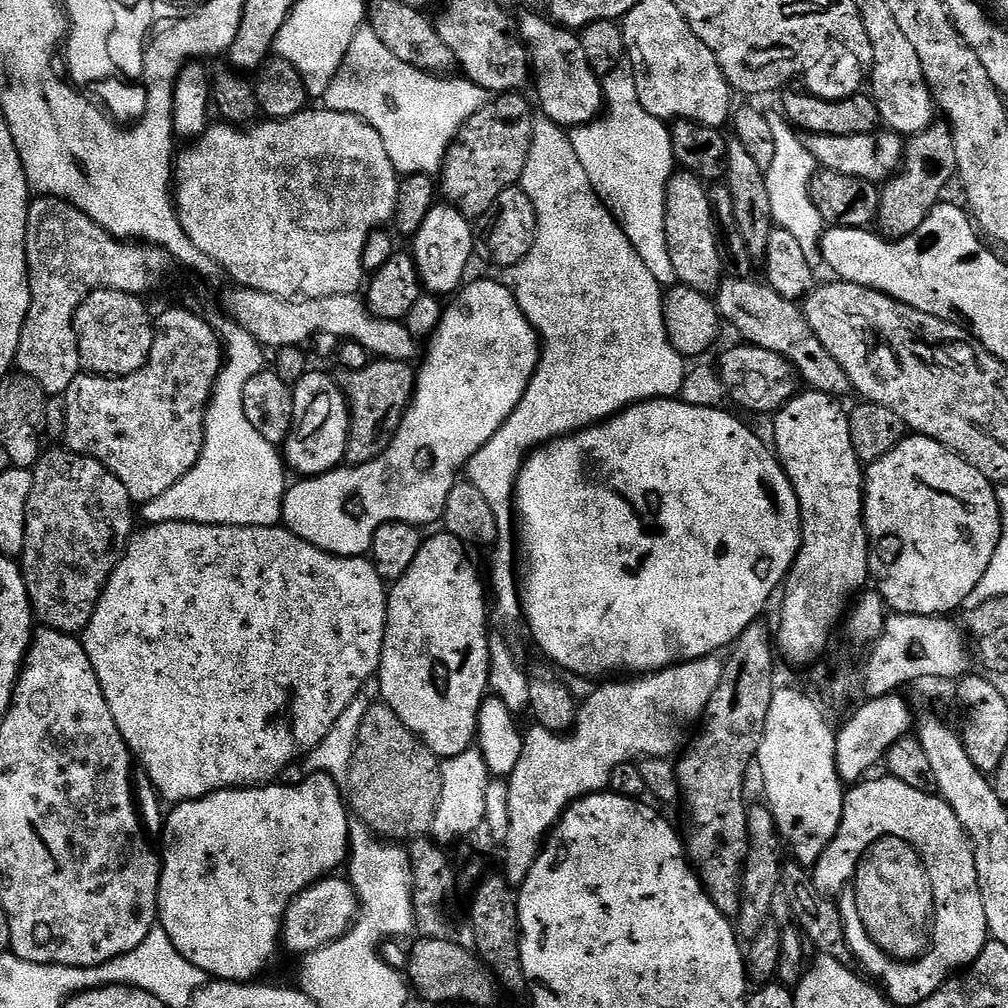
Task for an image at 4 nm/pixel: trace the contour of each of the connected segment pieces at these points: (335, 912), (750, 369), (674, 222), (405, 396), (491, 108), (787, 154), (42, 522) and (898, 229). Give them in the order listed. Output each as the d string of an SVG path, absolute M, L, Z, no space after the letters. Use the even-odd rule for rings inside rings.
M325 878L317 880L312 887L300 893L288 908L282 929L282 940L292 952L307 954L340 940L348 932L350 925L358 916L356 890L347 879Z
M740 342L737 348L730 349L718 363L718 371L727 399L741 404L748 412L775 414L798 391L798 373L789 360L747 342Z
M677 171L668 181L666 244L670 250L670 260L674 262L677 281L705 294L715 293L725 271L716 231L712 197L705 181L690 171Z
M373 359L362 370L349 372L340 370L334 379L348 399L348 406L352 413L352 430L348 439L349 465L365 464L367 460L374 460L381 452L388 449L390 430L400 425L405 410L412 402L416 393L417 369L406 360Z
M500 94L489 99L484 107L479 108L464 123L460 135L453 140L448 153L444 155L442 171L438 176L438 188L443 199L453 208L457 208L463 216L479 218L482 214L486 214L486 210L490 210L490 206L494 206L494 202L498 202L498 194L502 194L502 190L519 185L530 154L534 123L532 108L528 105L527 98L520 95L524 94Z
M783 111L767 113L770 130L774 134L774 162L766 169L766 190L770 190L770 210L779 227L790 230L802 246L806 258L813 266L821 263L820 238L826 231L822 214L818 214L816 199L812 196L812 180L818 171L814 154L805 146ZM796 135L798 135L796 137Z
M48 452L32 472L32 489L26 506L26 542L22 571L35 619L41 625L69 634L83 633L134 535L134 502L122 482L105 464L77 452Z
M933 122L925 132L907 137L904 162L899 172L880 188L878 228L889 238L914 234L937 204L941 203L944 187L957 179L956 150L952 129L944 122Z

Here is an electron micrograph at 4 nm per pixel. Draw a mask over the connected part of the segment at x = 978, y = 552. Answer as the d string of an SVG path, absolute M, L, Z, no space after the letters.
M909 435L890 454L878 458L867 465L864 478L864 525L868 531L868 571L877 576L875 587L884 598L885 605L893 613L922 614L923 616L942 616L952 614L961 604L967 605L970 594L978 582L982 582L982 574L986 574L986 566L990 566L990 558L994 558L994 550L1000 541L1000 503L996 500L997 489L991 480L987 480L981 472L968 460L964 460L957 452L942 446L928 436Z

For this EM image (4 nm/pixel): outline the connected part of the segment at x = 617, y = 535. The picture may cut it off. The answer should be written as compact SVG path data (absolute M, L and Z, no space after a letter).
M657 398L657 399L654 399L654 400L646 400L646 401L643 401L643 402L641 402L641 403L639 403L639 404L633 404L633 405L631 405L631 406L629 406L629 407L627 407L627 408L625 408L625 409L624 409L624 411L623 411L623 412L617 412L617 413L616 413L616 415L615 415L615 416L613 416L613 417L612 417L612 419L610 419L610 420L606 420L606 421L604 421L604 423L603 423L603 424L593 424L593 425L592 425L592 427L590 427L590 428L584 428L584 429L582 429L582 431L581 431L581 432L573 432L573 433L572 433L572 435L570 435L570 436L561 436L561 437L560 437L560 439L558 439L558 440L554 440L554 441L552 441L552 443L550 443L550 444L546 444L546 445L543 445L543 446L541 446L541 447L539 447L539 448L537 448L537 449L536 449L536 451L535 451L535 452L533 452L533 453L531 453L531 455L529 455L529 457L528 457L528 459L527 459L527 460L525 460L525 462L524 462L524 464L523 464L523 465L522 465L522 467L520 467L520 477L518 477L518 479L516 479L516 494L515 494L515 497L514 497L514 512L515 512L515 515L516 515L516 516L517 516L517 517L518 517L518 548L519 548L519 551L520 551L520 552L521 552L521 553L522 553L522 607L523 607L523 609L524 609L524 620L525 620L525 621L526 621L526 624L529 624L529 626L530 626L530 627L532 627L532 636L533 636L533 638L534 638L534 639L536 639L536 642L537 642L537 644L538 644L538 645L539 645L539 646L540 646L540 647L541 647L541 648L542 648L542 649L543 649L543 650L544 650L544 651L545 651L545 652L546 652L546 653L547 653L547 654L548 654L548 656L549 656L549 658L550 658L550 659L552 659L552 660L553 660L553 662L554 662L554 663L556 663L556 664L558 664L558 665L559 665L559 666L560 666L560 667L562 667L562 668L565 668L565 670L566 670L566 671L568 671L568 672L573 672L573 674L574 674L574 675L576 675L576 676L604 676L604 677L600 677L600 678L608 678L608 677L611 677L611 676L608 676L608 675L610 675L610 674L611 674L611 672L632 672L632 673L628 673L628 674L651 674L651 673L654 673L654 672L659 672L659 671L660 671L660 669L662 669L662 668L670 668L670 667L672 667L672 665L673 665L673 664L684 664L684 663L685 663L685 662L687 662L687 660L700 660L700 659L702 659L702 658L703 658L703 656L711 656L711 655L713 655L713 654L716 654L716 653L719 653L719 652L720 652L720 651L721 651L721 650L720 650L720 649L719 649L719 648L724 648L724 647L726 647L726 648L725 648L725 649L727 649L727 648L728 648L728 647L729 647L729 646L732 646L732 645L735 645L735 643L736 643L736 639L737 639L737 638L738 638L738 637L740 637L740 635L741 635L741 634L742 634L742 630L746 630L746 626L750 626L750 625L751 625L751 624L753 624L753 623L754 623L754 622L755 622L755 621L756 621L756 620L758 620L758 619L761 619L761 616L762 616L762 613L760 613L760 611L762 611L762 610L763 610L763 608L764 608L764 607L766 607L766 606L767 606L767 604L768 604L768 599L770 599L770 598L771 598L771 596L772 596L772 595L774 595L774 594L775 594L775 592L776 592L776 595L777 595L777 592L778 592L778 589L779 589L779 588L780 588L780 587L781 587L781 585L783 585L783 584L784 584L784 583L785 583L785 581L787 581L787 578L788 578L788 573L789 573L789 572L791 572L791 571L792 571L792 564L793 564L793 562L794 562L794 561L796 561L796 555L798 555L798 553L799 553L799 552L800 552L800 541L801 541L801 540L803 540L803 539L804 539L804 523L803 523L803 521L801 521L801 520L800 520L800 502L799 502L799 500L798 500L798 498L797 498L797 497L796 497L796 491L795 491L795 490L794 490L794 486L793 486L793 485L792 485L792 483L791 483L791 482L790 482L790 478L789 478L789 477L788 477L788 475L786 475L786 474L785 474L785 472L784 472L784 467L782 467L782 466L781 466L781 465L780 465L780 461L779 461L779 459L778 459L778 457L777 457L777 455L776 455L776 453L775 453L775 451L773 451L773 449L772 449L772 448L771 448L771 447L769 447L769 445L768 445L768 444L767 444L767 443L765 443L765 444L766 444L766 445L764 445L764 444L763 444L763 442L762 442L762 441L760 441L760 440L759 440L759 438L758 438L758 437L756 437L756 436L755 436L755 434L754 434L754 433L752 433L752 432L751 432L751 430L750 430L750 429L748 429L748 428L747 428L747 426L746 426L746 425L744 425L744 424L743 424L743 422L742 422L742 421L740 421L740 420L739 420L739 418L738 418L738 417L736 417L736 416L731 416L731 414L730 414L730 413L728 413L728 412L724 412L724 411L725 411L725 409L724 409L724 408L723 408L723 407L719 407L719 408L703 408L703 407L702 407L702 406L690 406L690 405L689 405L689 404L685 404L685 403L684 403L684 401L683 401L683 400L681 400L681 399L679 399L679 398Z

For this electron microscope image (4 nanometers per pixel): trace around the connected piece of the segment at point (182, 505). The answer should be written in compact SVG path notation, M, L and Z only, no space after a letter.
M224 318L218 324L218 335L224 349L224 366L216 380L216 390L212 394L212 402L208 405L208 418L204 422L204 449L198 462L178 483L170 486L166 494L158 494L149 504L143 505L145 521L148 524L165 524L166 522L194 522L195 524L217 524L218 526L266 526L275 528L281 523L284 514L284 472L286 464L278 451L277 445L266 442L254 426L250 426L250 418L246 418L244 409L244 391L246 382L254 378L254 374L265 371L265 349L240 324L231 318Z

